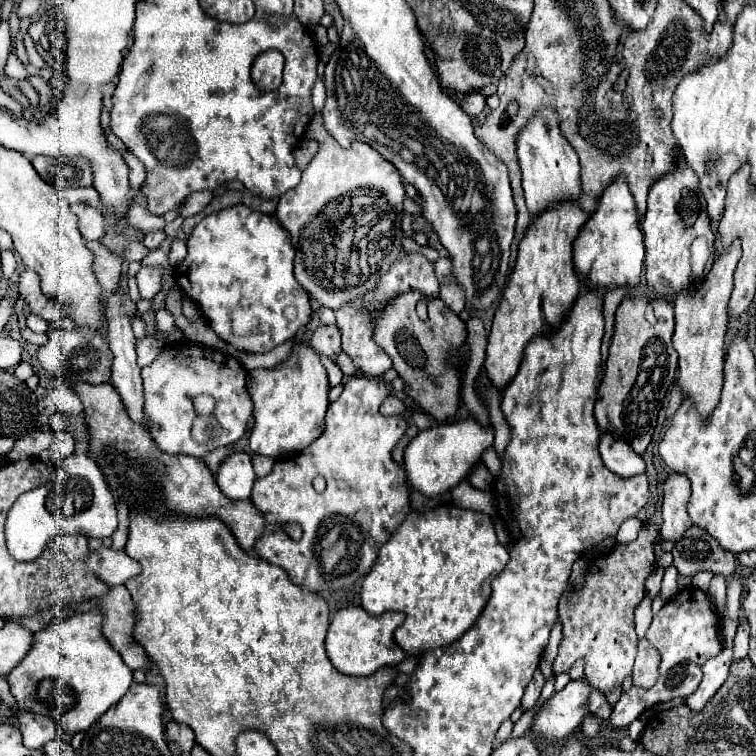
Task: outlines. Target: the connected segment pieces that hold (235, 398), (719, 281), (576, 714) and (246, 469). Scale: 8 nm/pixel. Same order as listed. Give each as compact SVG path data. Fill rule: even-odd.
M172 344L163 348L153 364L143 368L141 376L145 412L153 422L151 436L161 450L203 458L207 452L219 446L229 446L245 434L254 405L246 387L248 371L236 358L199 344ZM201 394L209 394L215 400L215 409L210 417L215 420L213 426L217 427L212 427L210 436L211 433L215 435L205 442L198 442L192 434L193 424L199 417L195 412L195 398Z
M739 242L731 246L731 250L719 256L705 276L705 280L695 286L689 294L679 294L675 298L675 334L673 348L679 354L679 374L677 386L681 390L683 400L691 400L701 416L701 420L709 420L715 410L723 384L723 338L727 332L727 304L733 292L733 272L739 262Z
M571 680L561 692L555 692L547 702L541 704L537 714L533 716L533 726L529 736L533 740L543 738L551 744L557 740L565 740L573 730L577 730L589 714L587 698L591 686L587 680Z
M235 452L227 456L215 474L221 492L233 500L247 500L251 496L255 478L257 476L251 466L251 456L245 452Z

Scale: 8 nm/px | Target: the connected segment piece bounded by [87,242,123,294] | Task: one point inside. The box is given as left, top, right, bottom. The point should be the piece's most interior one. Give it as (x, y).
(108, 267)

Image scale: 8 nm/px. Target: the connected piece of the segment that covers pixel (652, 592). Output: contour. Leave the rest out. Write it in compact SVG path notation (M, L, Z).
M655 568L653 574L647 578L645 582L645 588L647 588L647 594L651 598L655 598L659 594L659 586L661 586L661 578L663 578L663 568Z

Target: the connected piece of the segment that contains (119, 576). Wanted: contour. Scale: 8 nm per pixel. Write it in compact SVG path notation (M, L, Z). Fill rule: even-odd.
M99 548L89 552L83 564L109 586L125 584L129 578L141 572L139 562L129 558L125 552L117 552L113 548Z

